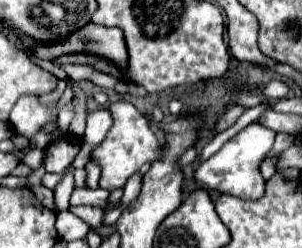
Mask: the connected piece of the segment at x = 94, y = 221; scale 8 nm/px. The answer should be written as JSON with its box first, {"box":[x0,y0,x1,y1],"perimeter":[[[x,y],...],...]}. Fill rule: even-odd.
{"box":[69,207,103,229],"perimeter":[[[69,207],[69,211],[75,213],[77,217],[81,217],[83,221],[87,221],[91,225],[91,229],[101,227],[103,209],[99,209],[99,207]]]}

